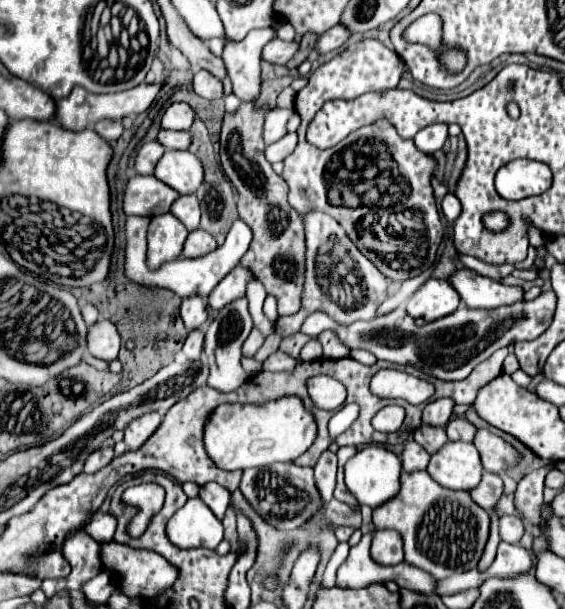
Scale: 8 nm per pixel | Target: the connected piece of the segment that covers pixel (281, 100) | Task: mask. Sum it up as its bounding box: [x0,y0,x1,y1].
[277,88,296,108]

